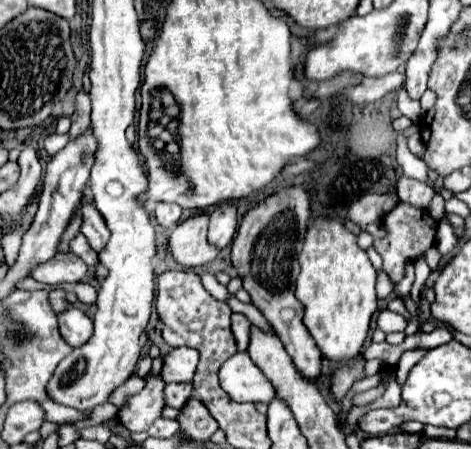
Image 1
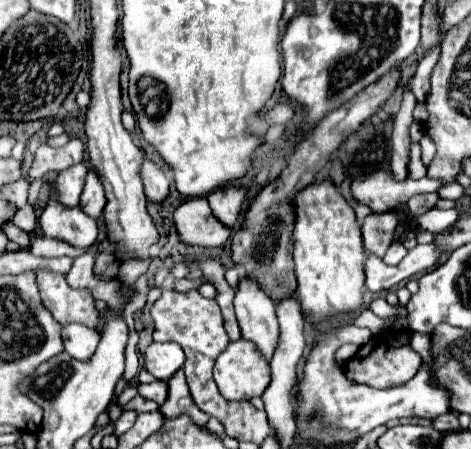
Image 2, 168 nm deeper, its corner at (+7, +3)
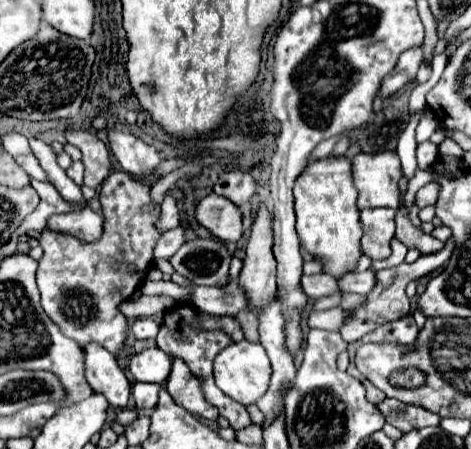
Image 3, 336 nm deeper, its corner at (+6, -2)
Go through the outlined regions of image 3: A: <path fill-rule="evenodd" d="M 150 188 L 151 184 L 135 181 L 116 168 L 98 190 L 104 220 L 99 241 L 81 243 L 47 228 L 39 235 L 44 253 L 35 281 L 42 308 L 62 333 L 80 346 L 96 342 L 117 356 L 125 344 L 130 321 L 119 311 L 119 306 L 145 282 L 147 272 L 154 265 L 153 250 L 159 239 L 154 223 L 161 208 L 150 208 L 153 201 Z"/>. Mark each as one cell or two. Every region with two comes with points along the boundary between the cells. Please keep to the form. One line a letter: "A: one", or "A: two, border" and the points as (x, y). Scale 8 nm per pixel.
A: one

